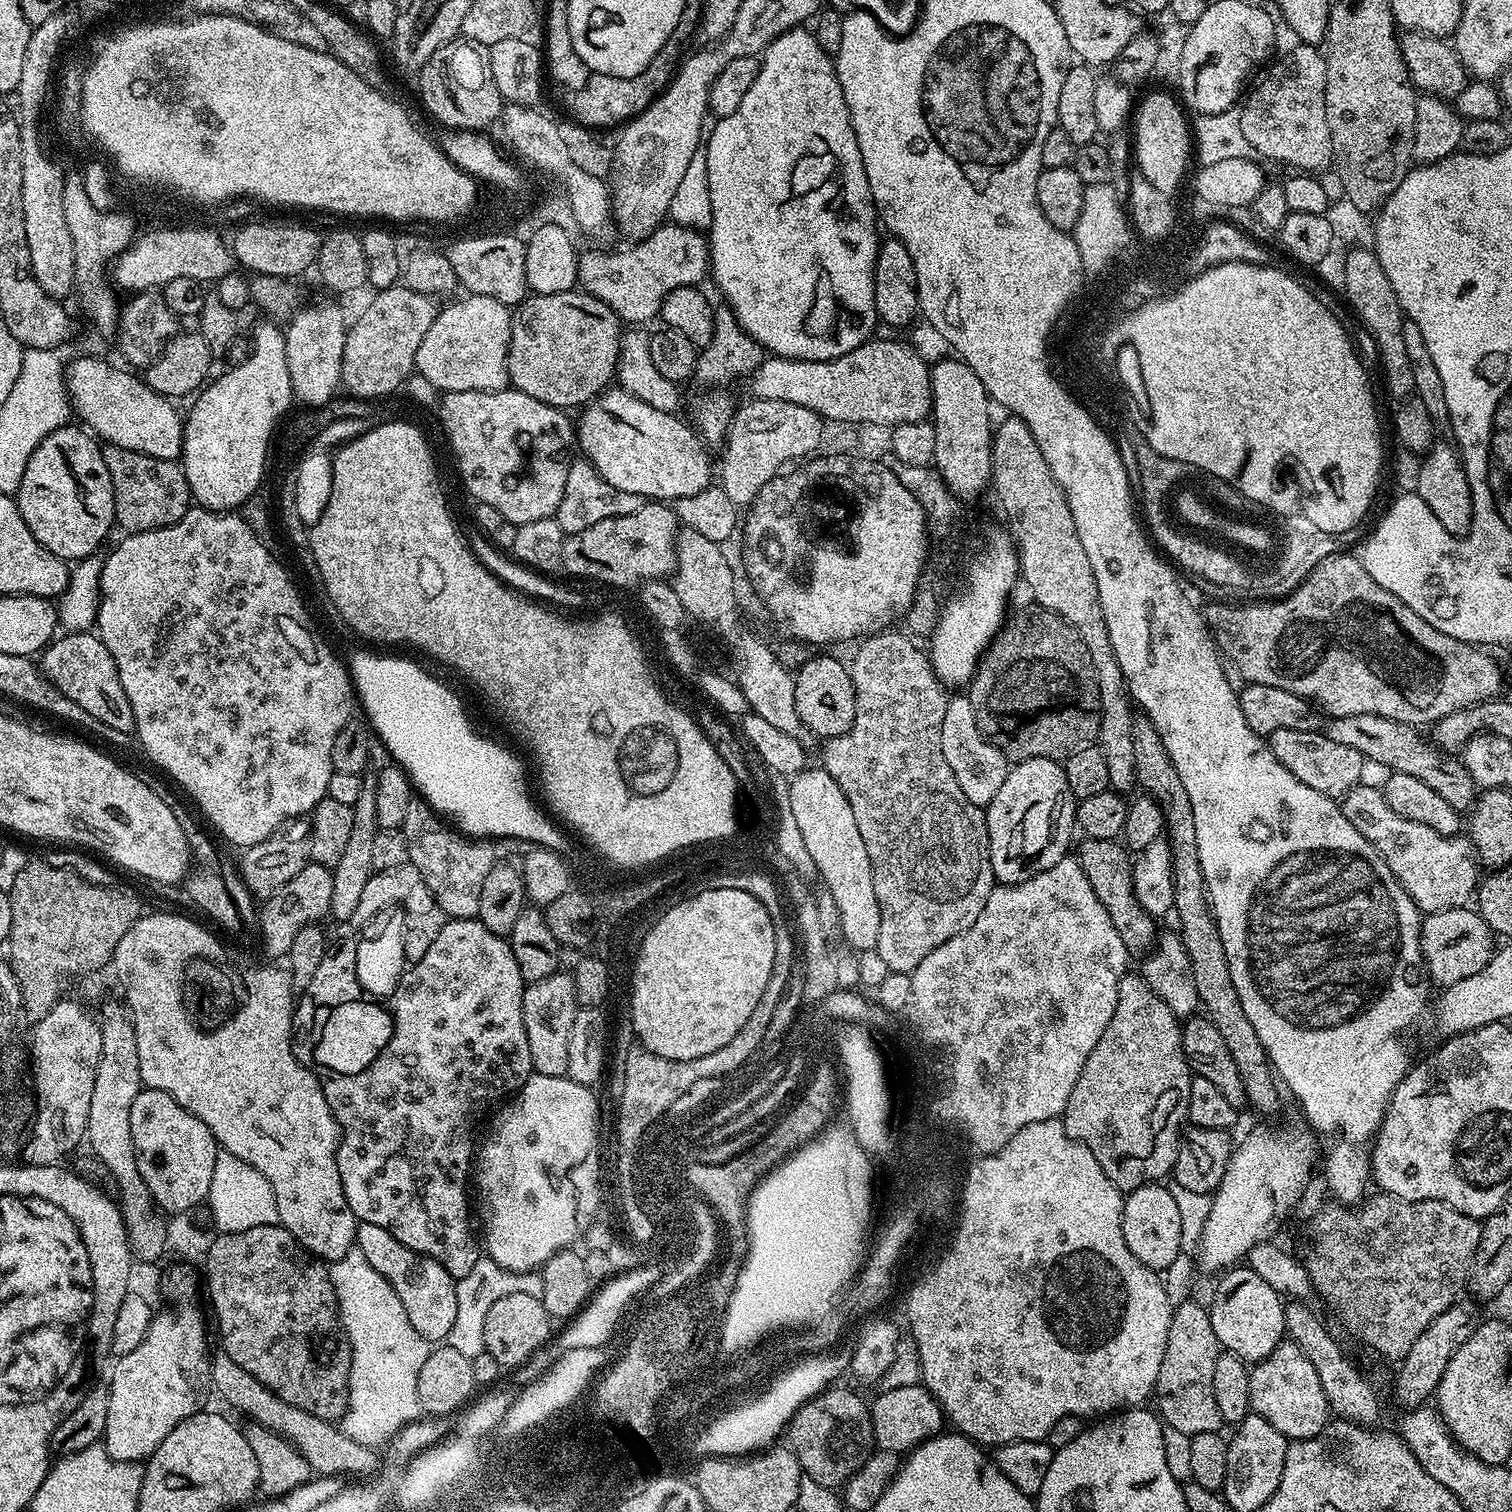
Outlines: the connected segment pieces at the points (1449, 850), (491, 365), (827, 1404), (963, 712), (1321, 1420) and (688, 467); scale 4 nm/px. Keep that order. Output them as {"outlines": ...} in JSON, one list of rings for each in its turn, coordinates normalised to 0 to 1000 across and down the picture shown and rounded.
{"outlines":[[[[904,517],[890,524],[888,534],[890,541],[893,541],[893,546],[910,560],[940,604],[967,601],[974,595],[978,587],[978,567],[970,552],[954,553],[946,549],[946,546],[927,541],[927,538],[919,536],[915,523],[912,521],[907,521]]],[[[308,195],[308,198],[300,198],[297,204],[292,203],[289,210],[276,229],[274,245],[281,249],[292,260],[294,259],[333,259],[337,256],[336,229],[339,220],[337,202],[327,197]]],[[[548,917],[541,921],[537,926],[532,927],[524,937],[524,952],[526,956],[523,960],[529,968],[531,976],[535,979],[541,980],[541,983],[553,985],[567,974],[578,958],[577,952],[577,935],[575,929],[566,921],[556,917]]],[[[640,459],[632,461],[630,460],[627,464],[626,475],[623,475],[623,499],[626,501],[628,509],[631,509],[631,515],[634,515],[636,525],[639,525],[642,530],[649,533],[653,532],[657,525],[660,525],[663,517],[665,517],[668,504],[647,483],[644,467],[642,467]]],[[[851,885],[827,905],[827,927],[828,934],[837,938],[837,940],[851,950],[853,953],[869,951],[880,940],[878,925],[869,903],[866,903],[866,898],[864,898],[864,896],[861,896],[861,893]]],[[[409,255],[395,262],[384,274],[384,280],[382,278],[380,283],[380,293],[387,299],[384,300],[394,308],[396,315],[409,324],[422,327],[431,332],[446,332],[452,328],[460,328],[472,319],[472,307],[468,305],[469,297],[461,284],[452,280],[449,274],[433,271],[433,269],[419,263]]]]}

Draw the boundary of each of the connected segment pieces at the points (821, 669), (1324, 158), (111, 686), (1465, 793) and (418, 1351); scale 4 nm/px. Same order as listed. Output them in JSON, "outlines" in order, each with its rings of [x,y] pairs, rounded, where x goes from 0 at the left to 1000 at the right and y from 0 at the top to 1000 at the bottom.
{"outlines":[[[[538,433],[537,436],[526,442],[525,467],[528,468],[528,475],[538,487],[547,488],[556,487],[565,480],[566,462],[563,445],[556,437],[550,434]]],[[[860,28],[856,30],[858,32],[853,32],[831,54],[831,59],[828,62],[826,60],[822,64],[819,71],[820,83],[821,89],[824,89],[824,94],[827,94],[828,100],[831,104],[837,103],[839,106],[853,108],[854,112],[862,112],[865,115],[870,115],[872,114],[872,111],[879,110],[881,108],[881,99],[878,89],[874,87],[874,37],[868,30]]],[[[60,417],[40,420],[29,429],[28,436],[28,445],[44,462],[48,462],[58,472],[63,473],[68,479],[85,485],[89,482],[89,470],[86,470],[86,462],[83,462],[83,456],[81,456],[78,440],[75,440],[75,435],[65,420]]],[[[893,472],[882,474],[878,477],[877,486],[888,493],[893,493],[893,496],[898,496],[903,503],[913,505],[919,511],[927,511],[933,512],[935,515],[943,517],[948,525],[952,525],[962,536],[970,538],[976,531],[978,522],[975,515],[969,509],[968,505],[962,499],[958,499],[950,493],[946,489],[941,487],[938,481],[928,479],[919,475],[914,475],[911,472]]],[[[233,824],[228,831],[219,834],[217,842],[221,851],[225,877],[233,894],[226,946],[238,955],[249,956],[253,952],[259,953],[265,944],[278,936],[275,921],[276,909],[282,901],[284,889],[271,877],[263,856],[242,835],[242,829],[238,825]]]]}

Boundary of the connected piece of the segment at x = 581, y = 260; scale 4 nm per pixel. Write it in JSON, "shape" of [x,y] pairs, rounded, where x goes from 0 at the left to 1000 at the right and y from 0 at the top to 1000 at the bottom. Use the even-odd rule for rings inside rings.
{"shape":[[[440,147],[437,149],[436,151],[433,151],[430,155],[429,155],[427,159],[419,161],[418,164],[415,164],[413,167],[405,167],[401,169],[399,167],[386,167],[384,166],[383,169],[382,169],[381,173],[382,173],[382,179],[381,179],[381,187],[382,188],[386,192],[388,193],[389,195],[392,196],[393,197],[396,197],[399,201],[402,201],[403,202],[403,205],[409,210],[411,213],[415,216],[426,216],[426,214],[428,212],[434,212],[437,208],[437,203],[438,202],[438,200],[440,196],[442,196],[442,193],[445,193],[446,192],[448,192],[449,190],[456,190],[458,189],[465,188],[465,185],[467,186],[470,183],[470,173],[468,171],[468,159],[467,158],[466,154],[465,153],[461,152],[460,151],[453,151],[450,148],[447,148],[445,147]]]}

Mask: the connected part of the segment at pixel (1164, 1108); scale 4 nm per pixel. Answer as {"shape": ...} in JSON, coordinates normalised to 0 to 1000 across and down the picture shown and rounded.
{"shape":[[[744,644],[741,647],[739,665],[734,679],[729,681],[726,692],[721,694],[716,710],[704,732],[704,747],[708,753],[717,755],[717,757],[726,766],[726,771],[737,782],[741,789],[745,790],[756,783],[764,783],[773,777],[778,768],[782,747],[786,741],[787,716],[790,711],[782,694],[782,677],[779,673],[761,655],[757,646]]]}

